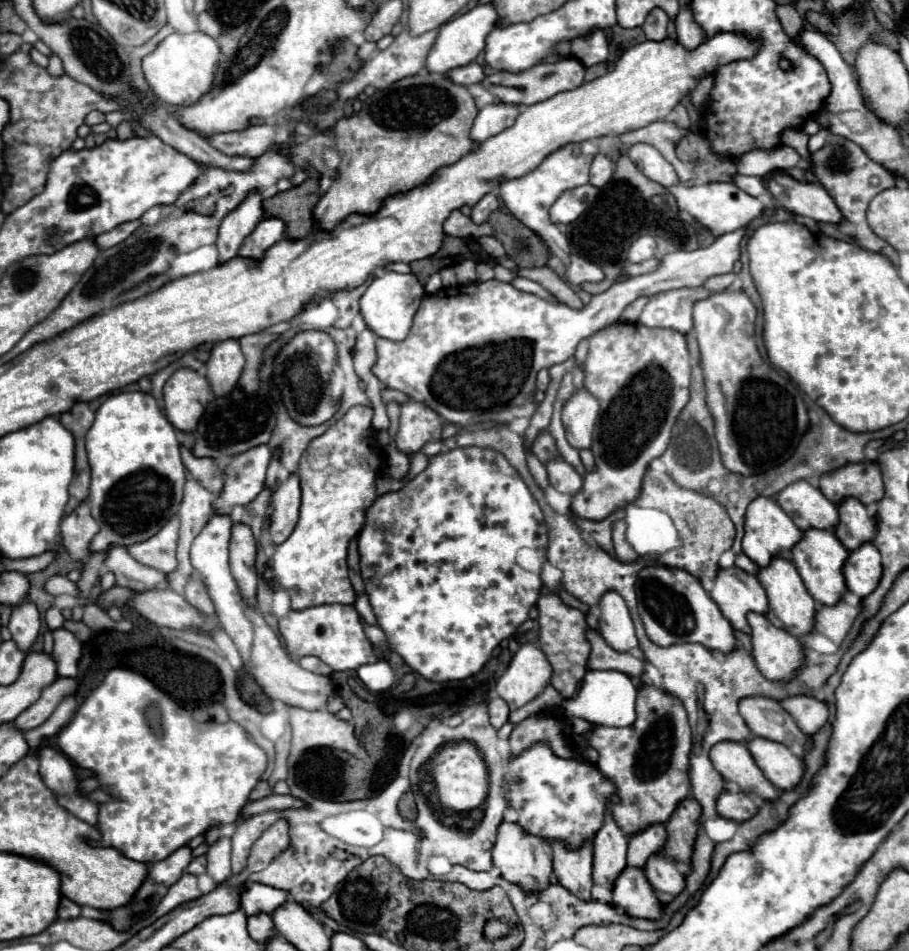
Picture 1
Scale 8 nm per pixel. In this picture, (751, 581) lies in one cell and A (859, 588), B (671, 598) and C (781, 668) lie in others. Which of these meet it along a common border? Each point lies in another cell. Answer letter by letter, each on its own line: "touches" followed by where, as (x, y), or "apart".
A: apart
B: touches (721, 612)
C: touches (748, 619)

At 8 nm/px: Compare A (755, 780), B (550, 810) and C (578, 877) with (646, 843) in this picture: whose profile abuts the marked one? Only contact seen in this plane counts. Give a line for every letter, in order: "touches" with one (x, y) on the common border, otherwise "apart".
A: apart
B: apart
C: apart

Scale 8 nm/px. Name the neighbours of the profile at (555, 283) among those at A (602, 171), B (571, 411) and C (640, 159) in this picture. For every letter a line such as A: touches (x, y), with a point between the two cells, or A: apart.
A: apart
B: apart
C: apart

